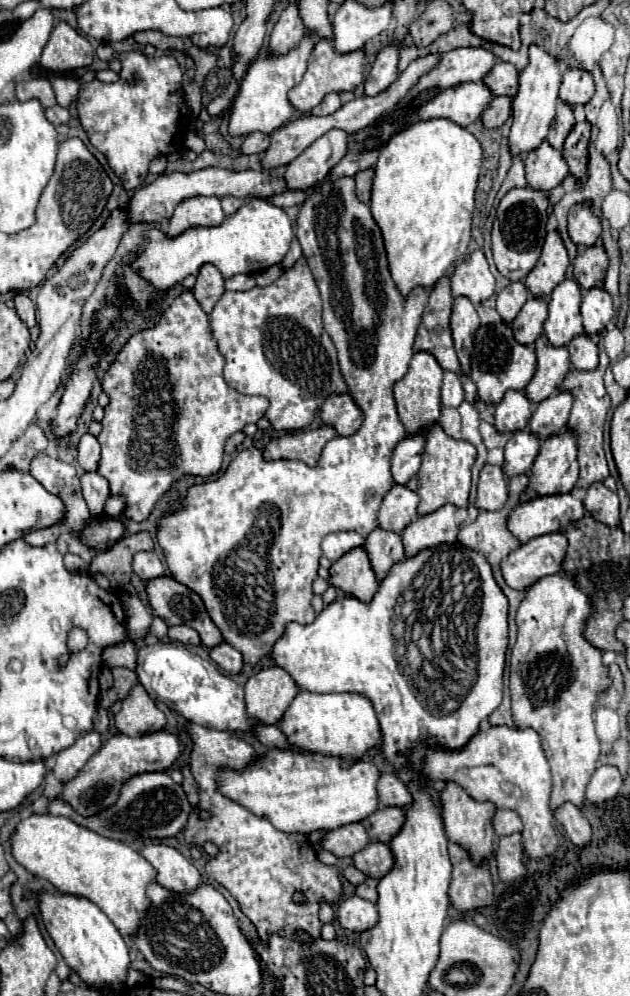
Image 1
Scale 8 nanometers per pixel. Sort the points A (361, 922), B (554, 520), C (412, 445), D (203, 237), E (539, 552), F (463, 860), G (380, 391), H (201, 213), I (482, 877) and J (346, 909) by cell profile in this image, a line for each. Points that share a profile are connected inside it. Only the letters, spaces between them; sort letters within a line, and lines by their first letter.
A J
B
C
D
E
F I
G
H

